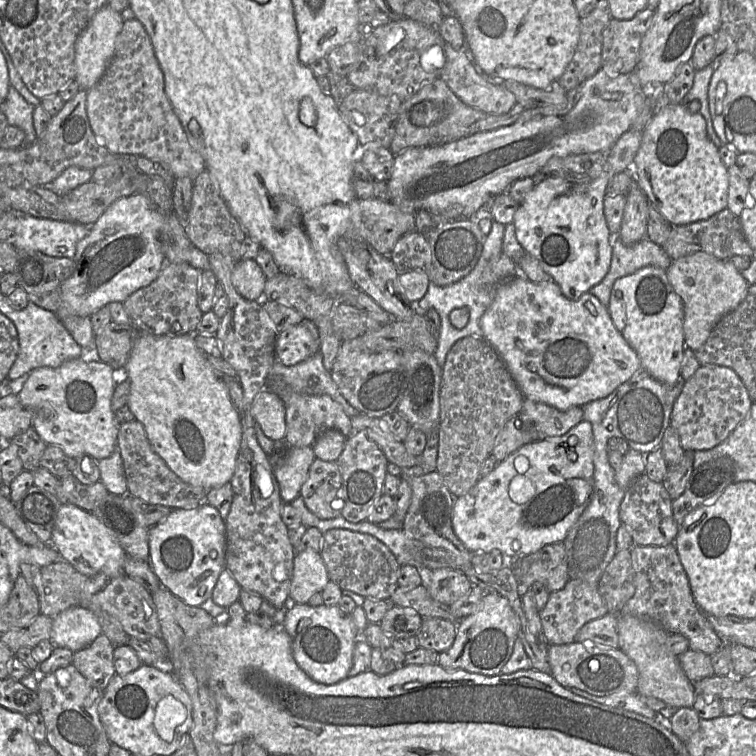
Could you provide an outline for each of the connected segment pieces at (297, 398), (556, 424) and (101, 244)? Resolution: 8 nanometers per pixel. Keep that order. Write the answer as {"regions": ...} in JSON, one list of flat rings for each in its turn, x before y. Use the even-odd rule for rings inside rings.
{"regions":[[[267,378,265,389,275,393,282,401,286,411,286,435,287,447,312,446,316,438,329,429,339,430,344,436,349,437,353,433,351,417,343,410,342,406,329,395,307,395,295,392,281,378]],[[524,398,518,413,522,421,532,421,539,431,540,439,548,436,561,436,583,420,583,409,574,406,558,410,545,403]],[[143,193,121,197,111,204,77,244,74,272,62,285,60,306,55,312,57,318,61,321,67,316,90,317,111,302,123,303,132,293,153,282,166,261,159,241,164,221,165,215]]]}

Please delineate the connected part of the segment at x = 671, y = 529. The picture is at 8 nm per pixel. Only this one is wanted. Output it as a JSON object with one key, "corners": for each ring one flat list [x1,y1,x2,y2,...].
{"corners":[[645,473,637,477,625,490,619,517,630,532,634,545,664,546,674,543,680,525,673,517,672,501,662,482,652,481]]}

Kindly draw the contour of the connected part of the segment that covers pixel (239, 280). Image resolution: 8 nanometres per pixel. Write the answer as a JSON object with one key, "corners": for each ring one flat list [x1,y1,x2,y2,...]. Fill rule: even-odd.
{"corners":[[254,259,237,261,232,268,231,281,245,299,262,301,267,278]]}

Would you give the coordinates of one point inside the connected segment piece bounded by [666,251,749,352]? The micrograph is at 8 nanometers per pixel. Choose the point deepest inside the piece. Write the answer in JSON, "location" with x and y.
{"location":[710,288]}

